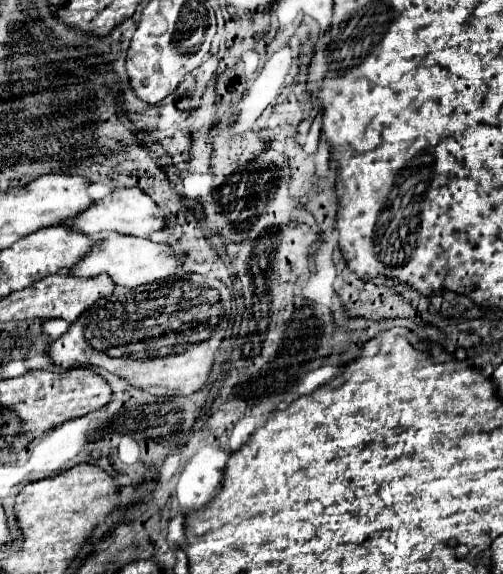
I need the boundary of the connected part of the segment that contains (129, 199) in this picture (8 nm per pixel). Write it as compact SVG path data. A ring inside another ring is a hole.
M131 187L131 189L117 189L113 193L109 193L107 197L103 197L101 201L95 201L91 205L91 209L87 209L85 213L79 215L79 225L77 229L97 237L105 231L115 231L115 233L125 233L125 235L137 235L137 237L151 237L153 233L159 233L165 229L165 215L161 211L161 207L139 187Z

